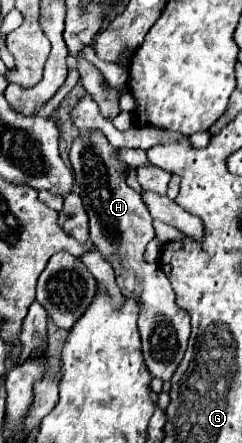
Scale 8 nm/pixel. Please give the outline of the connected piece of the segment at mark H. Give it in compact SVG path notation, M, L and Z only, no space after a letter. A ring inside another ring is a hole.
M81 132L77 136L77 140L73 142L71 150L69 150L69 158L71 158L73 170L75 170L75 184L79 186L85 210L89 214L91 240L99 248L103 258L109 260L111 266L115 268L117 286L119 286L119 276L127 276L127 286L121 288L121 292L135 296L139 300L139 304L141 304L139 332L141 332L141 342L143 342L145 364L147 364L151 376L157 376L161 380L169 380L169 376L173 374L173 368L177 368L177 364L181 362L181 356L185 354L187 338L191 334L191 324L189 324L189 314L175 304L175 292L173 292L173 288L169 284L169 278L163 274L159 264L147 262L145 256L143 256L147 242L155 236L151 214L149 214L145 202L141 200L141 196L133 188L129 188L125 184L125 176L121 176L121 168L125 168L125 162L119 162L115 158L115 148L107 142L107 138L103 134Z

